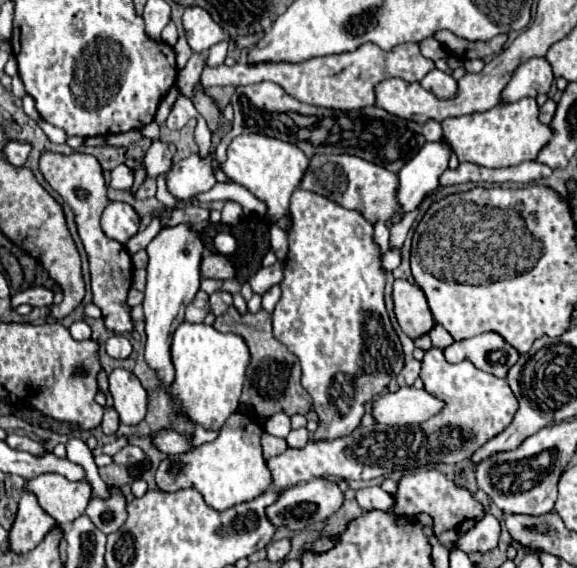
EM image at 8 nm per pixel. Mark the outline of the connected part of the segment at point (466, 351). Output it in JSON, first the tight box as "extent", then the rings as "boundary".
{"extent":[443,333,519,377],"boundary":[[[481,333],[471,339],[453,343],[443,351],[449,363],[471,361],[477,369],[495,377],[507,377],[509,369],[517,363],[519,353],[497,333]]]}

